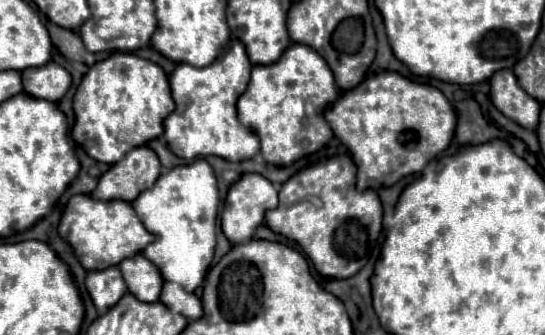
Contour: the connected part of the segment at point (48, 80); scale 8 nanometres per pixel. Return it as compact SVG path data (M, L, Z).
M49 61L47 65L37 69L25 69L21 71L21 75L23 75L25 93L53 103L57 103L71 85L69 71L55 61Z

